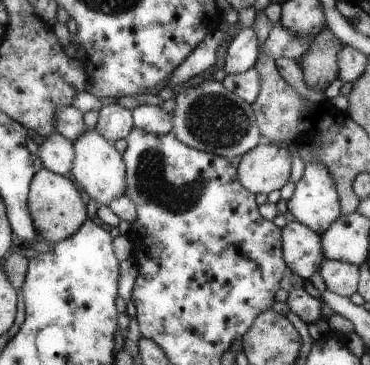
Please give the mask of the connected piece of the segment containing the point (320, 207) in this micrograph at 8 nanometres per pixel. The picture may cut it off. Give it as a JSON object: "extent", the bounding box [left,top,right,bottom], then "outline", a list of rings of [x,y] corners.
{"extent":[286,163,342,234],"outline":[[[307,163],[293,196],[286,201],[296,221],[322,234],[342,215],[336,184],[324,164]]]}

